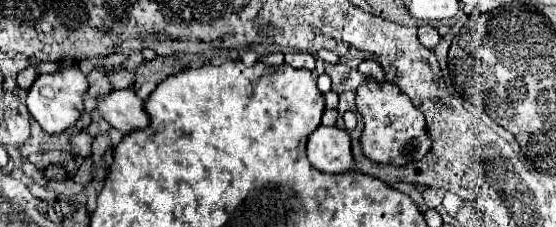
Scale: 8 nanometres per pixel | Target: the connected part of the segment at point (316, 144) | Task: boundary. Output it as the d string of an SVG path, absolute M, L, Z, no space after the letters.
M317 127L307 139L307 157L313 167L325 173L353 169L349 133L339 127Z

